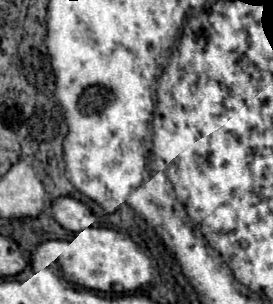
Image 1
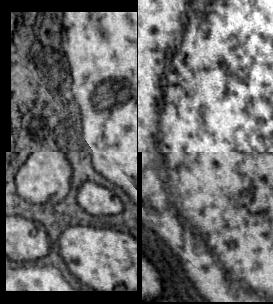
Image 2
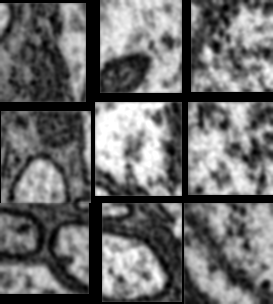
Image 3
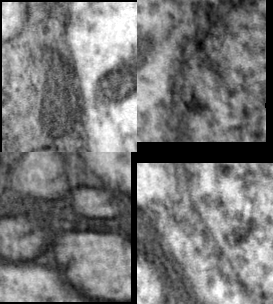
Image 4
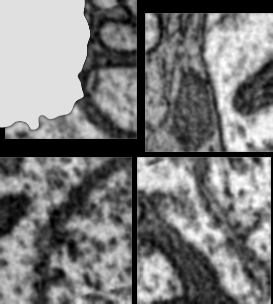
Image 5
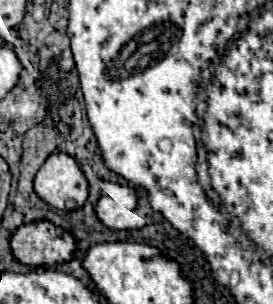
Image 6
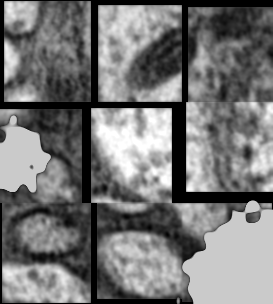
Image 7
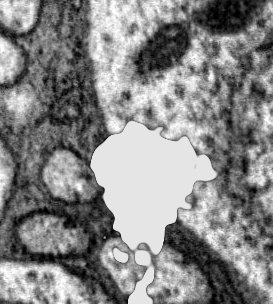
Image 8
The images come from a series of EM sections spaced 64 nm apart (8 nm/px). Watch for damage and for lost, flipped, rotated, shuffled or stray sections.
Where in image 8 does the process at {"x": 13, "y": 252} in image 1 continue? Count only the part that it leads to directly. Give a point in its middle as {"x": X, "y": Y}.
{"x": 47, "y": 234}

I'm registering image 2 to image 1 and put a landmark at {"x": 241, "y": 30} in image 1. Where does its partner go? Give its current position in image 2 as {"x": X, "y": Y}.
{"x": 244, "y": 15}

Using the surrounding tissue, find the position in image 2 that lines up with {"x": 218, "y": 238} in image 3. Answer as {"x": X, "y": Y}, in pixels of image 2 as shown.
{"x": 214, "y": 230}

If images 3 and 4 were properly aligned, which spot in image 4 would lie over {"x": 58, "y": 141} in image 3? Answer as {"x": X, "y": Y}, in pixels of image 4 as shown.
{"x": 58, "y": 134}

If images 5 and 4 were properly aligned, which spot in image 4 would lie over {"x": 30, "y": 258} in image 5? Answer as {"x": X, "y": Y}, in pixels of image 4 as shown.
{"x": 176, "y": 88}

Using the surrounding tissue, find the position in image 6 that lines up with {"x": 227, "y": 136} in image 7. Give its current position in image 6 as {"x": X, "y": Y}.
{"x": 219, "y": 139}

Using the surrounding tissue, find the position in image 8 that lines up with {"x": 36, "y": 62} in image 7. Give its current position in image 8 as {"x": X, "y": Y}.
{"x": 32, "y": 62}

